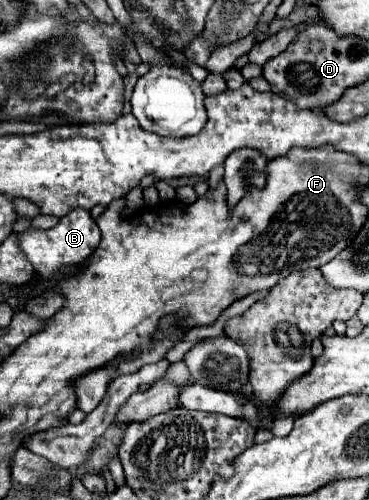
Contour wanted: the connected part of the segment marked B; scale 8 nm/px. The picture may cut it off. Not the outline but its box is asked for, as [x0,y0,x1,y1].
[18,209,100,279]

